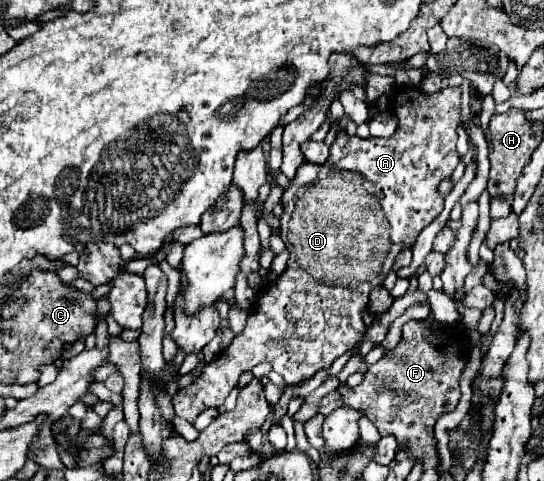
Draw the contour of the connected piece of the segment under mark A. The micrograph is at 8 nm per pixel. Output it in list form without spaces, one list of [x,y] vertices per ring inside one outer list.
[[[397,88],[395,90],[395,106],[393,112],[399,120],[399,128],[391,138],[359,138],[359,136],[347,136],[341,132],[337,140],[331,144],[329,160],[327,160],[327,170],[341,170],[341,172],[353,172],[363,178],[363,186],[367,190],[367,184],[375,186],[379,190],[379,204],[383,206],[383,216],[389,222],[389,240],[391,240],[391,250],[387,252],[387,258],[383,260],[383,268],[375,270],[371,278],[385,278],[387,270],[391,270],[395,256],[403,248],[411,248],[419,232],[431,224],[443,210],[443,196],[437,194],[437,184],[451,176],[455,166],[459,164],[459,154],[455,148],[457,134],[455,126],[459,124],[459,88],[445,88],[433,96],[427,96],[419,92],[417,88]]]

